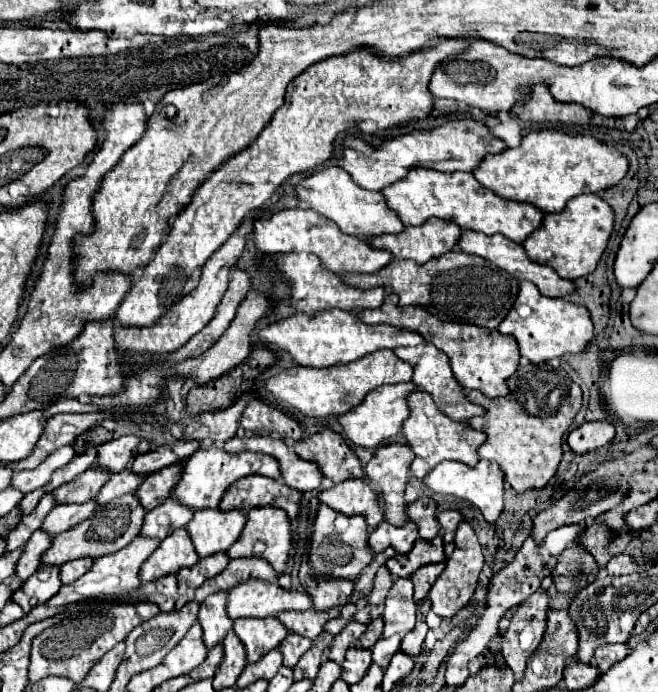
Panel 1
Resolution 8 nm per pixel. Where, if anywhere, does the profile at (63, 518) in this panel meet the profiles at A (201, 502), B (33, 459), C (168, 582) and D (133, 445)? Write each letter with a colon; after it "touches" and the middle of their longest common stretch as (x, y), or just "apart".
A: apart
B: apart
C: apart
D: apart

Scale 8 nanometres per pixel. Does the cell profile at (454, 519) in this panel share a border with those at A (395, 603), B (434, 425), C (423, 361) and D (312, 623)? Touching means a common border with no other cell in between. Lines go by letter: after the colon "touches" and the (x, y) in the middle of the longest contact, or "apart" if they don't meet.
A: apart
B: apart
C: apart
D: apart

